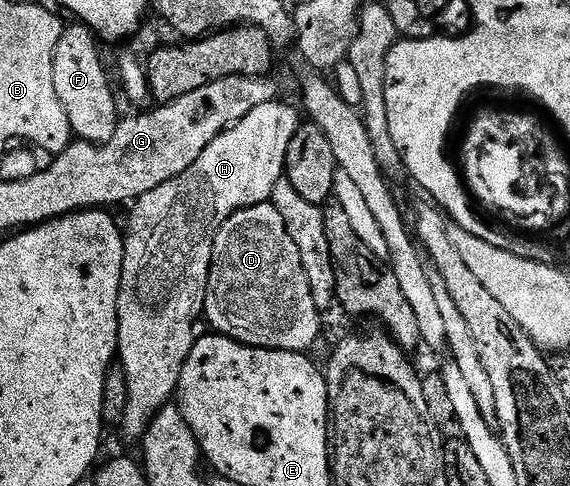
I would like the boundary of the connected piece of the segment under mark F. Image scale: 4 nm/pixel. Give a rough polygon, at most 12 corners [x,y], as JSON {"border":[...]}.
{"border":[[67,24],[52,83],[71,134],[104,145],[120,112],[99,42]]}

